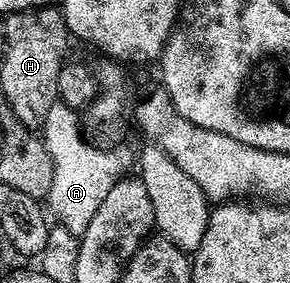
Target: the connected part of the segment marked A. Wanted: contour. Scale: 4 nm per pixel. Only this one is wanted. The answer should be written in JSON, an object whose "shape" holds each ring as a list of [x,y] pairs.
{"shape":[[[56,100],[46,115],[42,136],[54,163],[54,183],[50,183],[46,198],[47,208],[53,218],[56,216],[55,220],[59,224],[81,238],[86,227],[90,227],[90,219],[94,219],[94,211],[102,207],[102,199],[110,195],[110,187],[124,180],[131,165],[133,168],[134,153],[128,149],[103,149],[100,145],[91,145],[84,138],[80,121],[76,117],[79,117],[77,110]]]}

